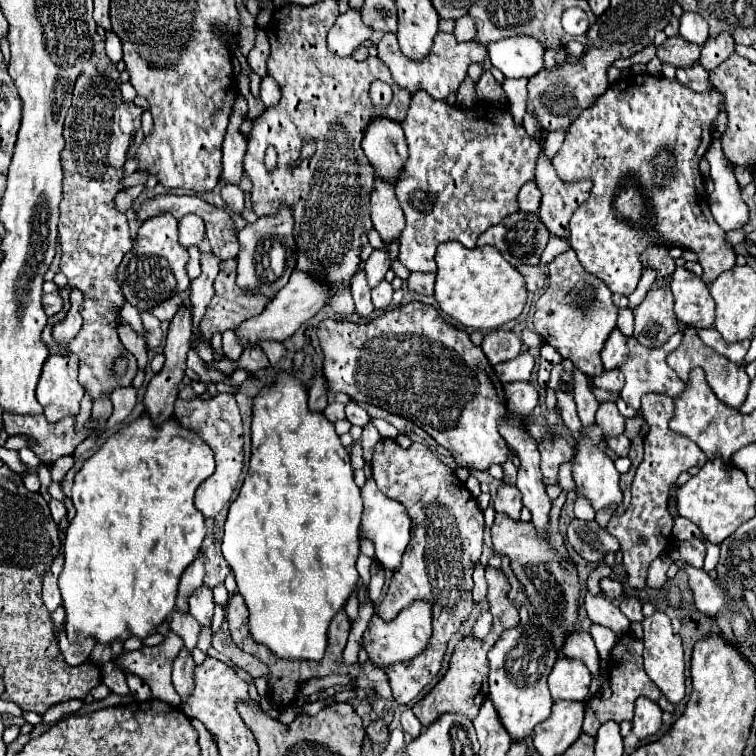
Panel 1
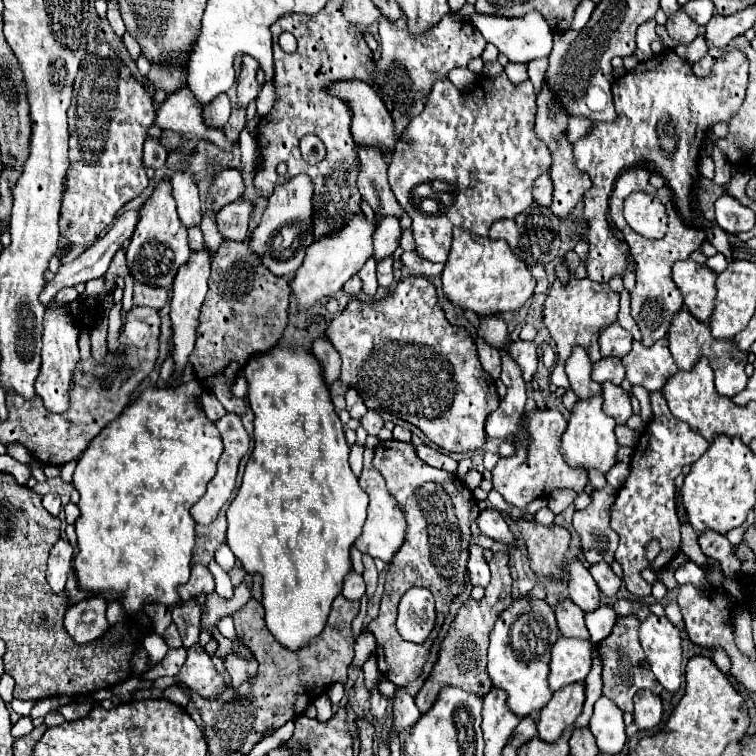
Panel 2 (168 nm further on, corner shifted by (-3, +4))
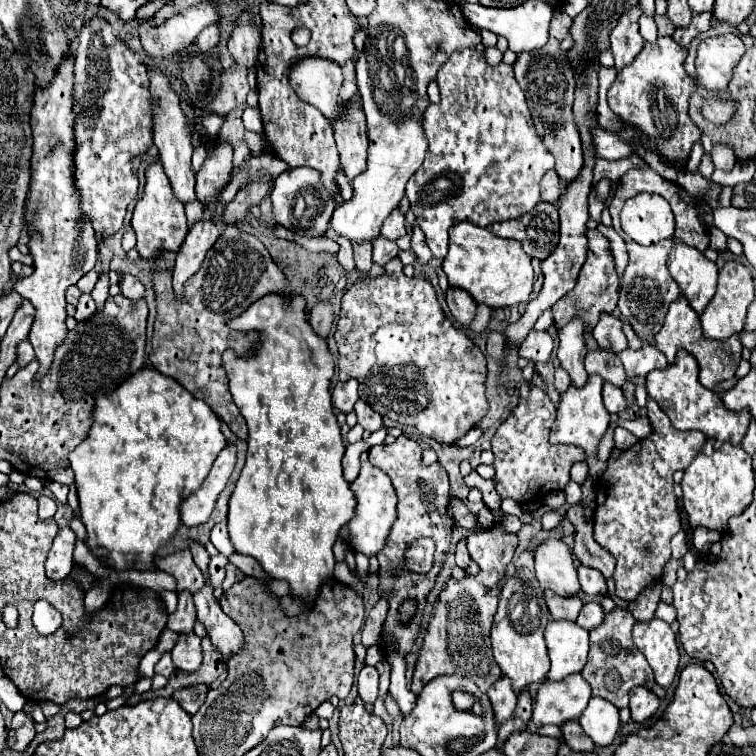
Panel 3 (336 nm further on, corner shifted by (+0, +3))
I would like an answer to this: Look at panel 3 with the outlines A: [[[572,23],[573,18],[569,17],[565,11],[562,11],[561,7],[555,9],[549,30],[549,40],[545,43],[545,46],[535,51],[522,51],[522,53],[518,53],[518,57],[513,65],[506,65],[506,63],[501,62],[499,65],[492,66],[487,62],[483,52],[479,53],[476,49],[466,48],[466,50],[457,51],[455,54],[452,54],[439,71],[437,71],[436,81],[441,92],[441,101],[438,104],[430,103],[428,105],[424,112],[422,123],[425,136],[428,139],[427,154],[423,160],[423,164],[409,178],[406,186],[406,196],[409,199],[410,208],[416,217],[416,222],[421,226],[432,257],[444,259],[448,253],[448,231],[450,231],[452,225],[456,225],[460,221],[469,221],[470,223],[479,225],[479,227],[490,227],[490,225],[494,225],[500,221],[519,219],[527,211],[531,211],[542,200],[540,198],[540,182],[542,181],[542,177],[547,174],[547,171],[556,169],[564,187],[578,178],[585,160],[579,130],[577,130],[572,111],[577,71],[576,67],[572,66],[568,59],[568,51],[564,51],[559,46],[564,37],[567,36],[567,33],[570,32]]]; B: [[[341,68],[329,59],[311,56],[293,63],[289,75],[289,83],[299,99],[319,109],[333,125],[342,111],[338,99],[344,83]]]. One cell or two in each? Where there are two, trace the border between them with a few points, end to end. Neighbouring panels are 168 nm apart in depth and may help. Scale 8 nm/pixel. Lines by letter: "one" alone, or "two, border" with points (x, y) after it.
A: two, border (512, 65), (513, 76), (524, 93), (534, 129), (552, 156), (554, 168)
B: one

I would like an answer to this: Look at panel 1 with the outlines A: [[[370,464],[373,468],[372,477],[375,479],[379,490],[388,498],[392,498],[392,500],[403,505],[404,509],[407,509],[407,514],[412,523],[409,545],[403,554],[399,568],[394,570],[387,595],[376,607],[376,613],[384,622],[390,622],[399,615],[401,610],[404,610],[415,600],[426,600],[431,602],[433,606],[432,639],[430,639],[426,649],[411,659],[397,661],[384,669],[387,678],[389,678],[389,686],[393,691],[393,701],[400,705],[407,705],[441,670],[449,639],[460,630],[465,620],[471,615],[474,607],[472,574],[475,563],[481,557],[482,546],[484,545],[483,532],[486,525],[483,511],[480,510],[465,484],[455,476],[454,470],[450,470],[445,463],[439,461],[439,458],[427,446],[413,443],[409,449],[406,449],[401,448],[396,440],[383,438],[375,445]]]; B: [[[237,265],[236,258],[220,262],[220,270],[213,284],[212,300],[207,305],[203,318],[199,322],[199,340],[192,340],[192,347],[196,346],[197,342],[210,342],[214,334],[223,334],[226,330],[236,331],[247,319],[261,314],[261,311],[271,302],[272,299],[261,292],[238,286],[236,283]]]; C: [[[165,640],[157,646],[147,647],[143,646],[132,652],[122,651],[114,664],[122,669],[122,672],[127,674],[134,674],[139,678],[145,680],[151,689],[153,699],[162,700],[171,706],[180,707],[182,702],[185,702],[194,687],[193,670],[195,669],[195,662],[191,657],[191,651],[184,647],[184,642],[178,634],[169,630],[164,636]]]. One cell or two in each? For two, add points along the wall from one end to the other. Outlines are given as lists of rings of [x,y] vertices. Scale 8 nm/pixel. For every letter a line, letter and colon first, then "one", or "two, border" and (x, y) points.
A: one
B: one
C: two, border (183, 647), (176, 654), (171, 668), (172, 686), (182, 701)

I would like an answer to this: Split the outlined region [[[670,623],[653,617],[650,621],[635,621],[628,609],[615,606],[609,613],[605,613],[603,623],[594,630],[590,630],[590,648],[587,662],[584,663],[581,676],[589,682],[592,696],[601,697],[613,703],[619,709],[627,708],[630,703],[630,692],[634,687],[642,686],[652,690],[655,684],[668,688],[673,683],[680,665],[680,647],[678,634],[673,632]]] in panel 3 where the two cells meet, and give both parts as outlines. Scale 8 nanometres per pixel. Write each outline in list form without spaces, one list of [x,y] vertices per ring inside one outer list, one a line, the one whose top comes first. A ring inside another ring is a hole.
[[[615,606],[609,613],[605,613],[603,623],[590,630],[588,658],[581,671],[581,676],[591,685],[592,696],[601,697],[619,709],[629,706],[630,692],[634,687],[642,686],[652,690],[656,684],[654,671],[647,658],[633,642],[632,629],[635,622],[628,609]]]
[[[653,617],[650,621],[635,622],[632,629],[635,646],[647,658],[656,684],[663,688],[673,683],[680,665],[678,634],[669,624]]]

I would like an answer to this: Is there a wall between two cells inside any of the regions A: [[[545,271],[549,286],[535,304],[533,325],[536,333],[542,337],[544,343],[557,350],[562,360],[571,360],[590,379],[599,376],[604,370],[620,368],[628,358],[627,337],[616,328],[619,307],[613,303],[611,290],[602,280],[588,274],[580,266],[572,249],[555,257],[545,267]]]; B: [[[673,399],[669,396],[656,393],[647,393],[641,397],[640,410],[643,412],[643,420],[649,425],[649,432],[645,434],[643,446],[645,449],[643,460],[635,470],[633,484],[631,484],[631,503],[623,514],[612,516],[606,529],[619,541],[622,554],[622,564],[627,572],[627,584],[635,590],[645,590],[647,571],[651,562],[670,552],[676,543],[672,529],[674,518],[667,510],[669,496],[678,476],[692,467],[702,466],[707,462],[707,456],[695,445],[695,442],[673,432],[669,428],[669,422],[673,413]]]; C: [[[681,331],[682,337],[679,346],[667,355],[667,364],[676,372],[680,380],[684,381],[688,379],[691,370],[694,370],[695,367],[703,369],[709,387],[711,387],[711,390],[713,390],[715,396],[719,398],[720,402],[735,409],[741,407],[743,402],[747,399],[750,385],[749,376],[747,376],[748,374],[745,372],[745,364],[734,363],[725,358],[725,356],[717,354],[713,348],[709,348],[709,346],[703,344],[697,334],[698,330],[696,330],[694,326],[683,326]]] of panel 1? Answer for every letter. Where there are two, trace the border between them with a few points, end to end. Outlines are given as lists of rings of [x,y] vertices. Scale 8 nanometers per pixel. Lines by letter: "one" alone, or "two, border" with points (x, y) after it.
A: two, border (615, 328), (608, 334), (599, 352), (604, 369)
B: one
C: one

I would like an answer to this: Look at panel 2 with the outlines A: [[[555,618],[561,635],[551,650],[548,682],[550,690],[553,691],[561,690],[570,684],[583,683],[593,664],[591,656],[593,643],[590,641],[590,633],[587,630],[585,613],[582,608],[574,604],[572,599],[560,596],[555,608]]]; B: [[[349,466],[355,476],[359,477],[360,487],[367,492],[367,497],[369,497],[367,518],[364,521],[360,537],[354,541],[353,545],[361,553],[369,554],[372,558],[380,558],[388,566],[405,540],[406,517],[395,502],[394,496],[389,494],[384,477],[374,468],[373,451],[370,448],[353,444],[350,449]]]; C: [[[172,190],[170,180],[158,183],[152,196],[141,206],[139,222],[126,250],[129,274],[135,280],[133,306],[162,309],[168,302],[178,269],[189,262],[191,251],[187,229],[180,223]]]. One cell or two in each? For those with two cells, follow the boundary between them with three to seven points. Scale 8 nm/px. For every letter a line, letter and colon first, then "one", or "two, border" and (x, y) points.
A: two, border (560, 635), (575, 637), (589, 641)
B: two, border (364, 447), (362, 451), (362, 469), (359, 477)
C: two, border (135, 282), (139, 281), (146, 285), (166, 287), (169, 290)

